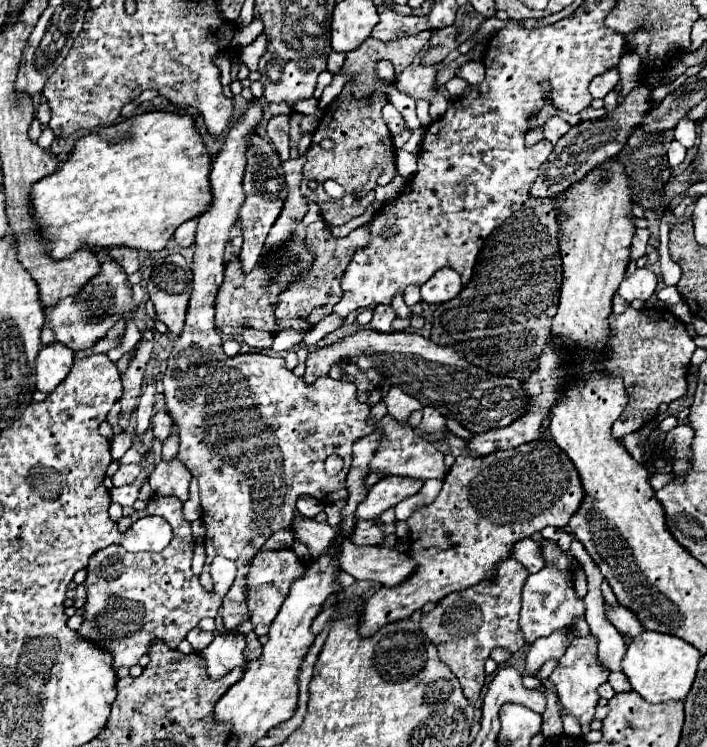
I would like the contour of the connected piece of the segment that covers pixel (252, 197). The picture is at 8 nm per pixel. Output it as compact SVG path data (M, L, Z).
M259 135L251 137L251 147L247 149L247 171L245 171L245 179L243 179L243 189L247 195L245 203L241 207L241 225L243 225L245 241L243 241L239 259L241 259L241 269L245 273L249 273L257 265L257 261L263 253L263 245L269 235L269 229L277 221L277 217L283 209L283 203L287 199L287 183L285 183L285 173L283 173L279 155L271 147L271 143L261 139Z

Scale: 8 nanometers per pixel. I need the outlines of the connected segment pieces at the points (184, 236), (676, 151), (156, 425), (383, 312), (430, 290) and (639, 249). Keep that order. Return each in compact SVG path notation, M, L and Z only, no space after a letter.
M195 219L183 223L177 231L175 231L175 241L181 245L181 247L191 247L195 243L195 231L197 231L197 223Z
M673 141L673 143L669 145L669 151L667 151L669 165L671 165L671 167L681 165L681 163L683 163L683 159L685 159L685 153L687 153L687 149L685 149L679 141Z
M165 411L157 412L151 419L151 429L155 433L155 438L164 443L167 435L171 433L173 421Z
M377 305L373 309L373 319L371 319L371 327L379 333L389 333L391 331L391 321L395 319L395 311L391 305Z
M451 267L439 269L425 285L421 285L421 297L429 305L447 303L447 301L455 299L455 295L459 295L461 291L463 291L461 277Z
M637 229L635 237L633 237L633 245L631 245L631 259L637 261L639 257L645 255L645 247L649 241L649 231L647 229Z

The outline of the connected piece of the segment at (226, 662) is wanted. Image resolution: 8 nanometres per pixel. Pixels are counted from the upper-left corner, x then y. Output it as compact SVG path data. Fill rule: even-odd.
M217 635L213 643L201 651L201 657L207 661L207 673L211 679L221 679L235 667L245 667L247 659L243 657L247 643L245 635Z

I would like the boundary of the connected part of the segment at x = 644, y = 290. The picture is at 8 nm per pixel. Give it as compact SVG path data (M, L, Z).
M643 267L643 269L637 269L633 275L625 277L623 283L619 285L619 295L625 299L625 301L635 301L635 299L641 299L641 301L647 301L653 291L657 287L657 275Z

